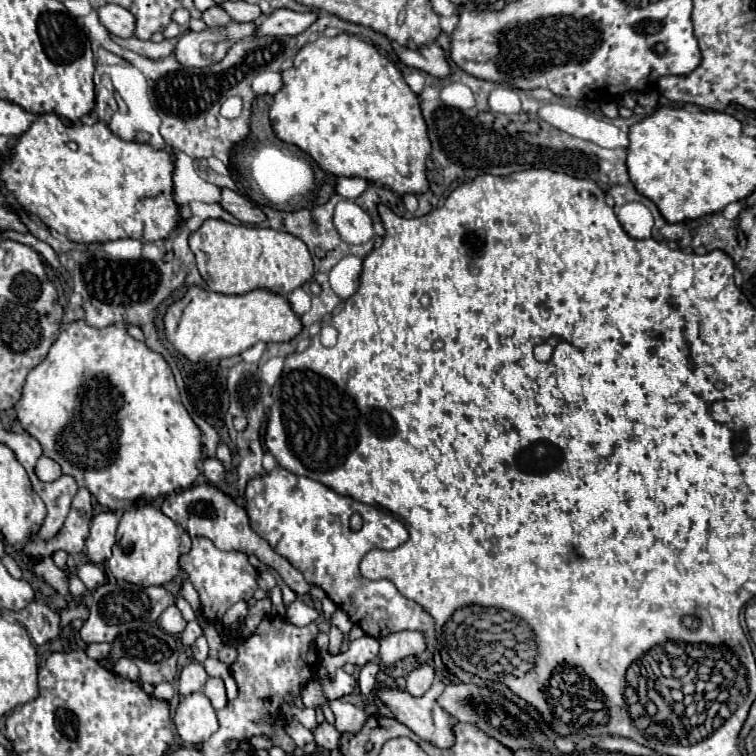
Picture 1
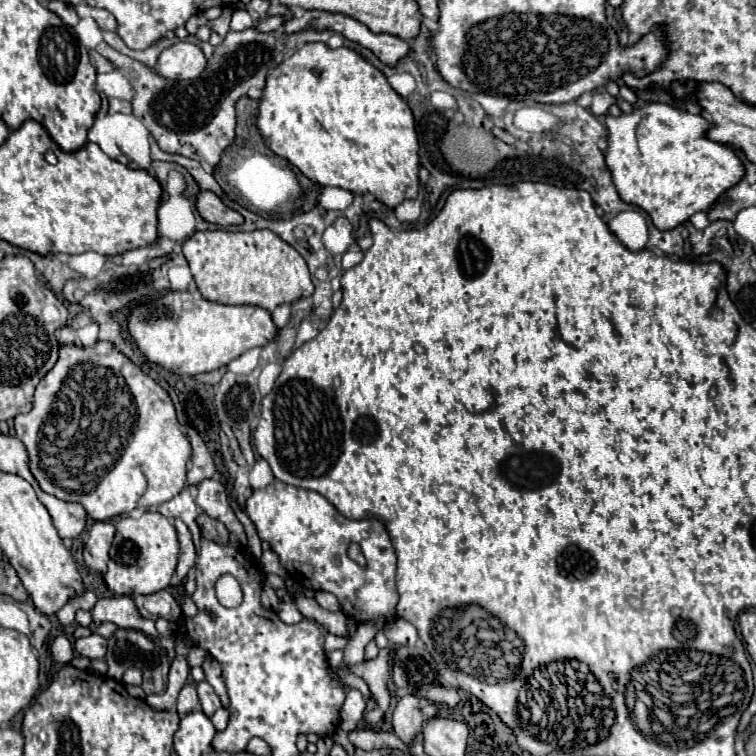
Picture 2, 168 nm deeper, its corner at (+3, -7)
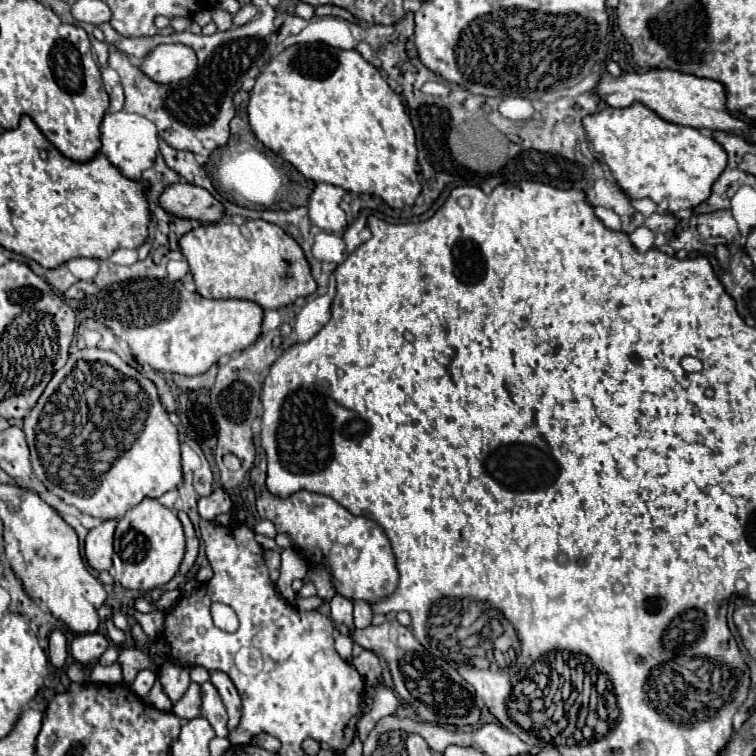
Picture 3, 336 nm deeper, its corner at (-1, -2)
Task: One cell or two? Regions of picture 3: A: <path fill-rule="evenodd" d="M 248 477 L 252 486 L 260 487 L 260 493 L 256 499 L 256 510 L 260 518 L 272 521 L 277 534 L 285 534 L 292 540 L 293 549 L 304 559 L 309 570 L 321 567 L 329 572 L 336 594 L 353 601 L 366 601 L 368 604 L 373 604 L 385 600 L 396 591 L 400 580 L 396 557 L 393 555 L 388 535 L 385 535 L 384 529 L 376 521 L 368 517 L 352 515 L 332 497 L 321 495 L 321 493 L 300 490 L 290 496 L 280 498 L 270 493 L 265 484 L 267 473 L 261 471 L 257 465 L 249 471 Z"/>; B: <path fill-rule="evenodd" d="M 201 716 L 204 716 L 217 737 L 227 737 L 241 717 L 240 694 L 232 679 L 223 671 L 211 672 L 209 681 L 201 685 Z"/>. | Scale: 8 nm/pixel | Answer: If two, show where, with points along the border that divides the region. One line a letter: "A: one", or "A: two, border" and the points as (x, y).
A: one
B: two, border (209, 680), (217, 690), (225, 707), (226, 725), (229, 729)

